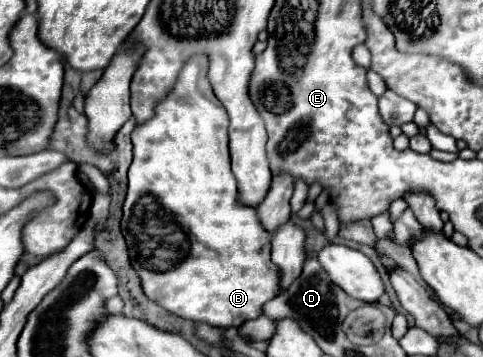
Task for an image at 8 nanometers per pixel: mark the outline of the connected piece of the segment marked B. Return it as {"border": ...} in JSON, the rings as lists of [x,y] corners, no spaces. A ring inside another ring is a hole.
{"border":[[[195,54],[189,56],[185,60],[185,66],[181,68],[177,82],[173,84],[173,88],[169,90],[169,94],[165,98],[161,98],[161,102],[153,108],[153,118],[149,118],[143,124],[137,124],[131,140],[133,140],[133,164],[129,168],[129,188],[127,188],[127,198],[123,204],[123,220],[121,220],[121,232],[127,240],[129,246],[129,260],[133,270],[137,272],[139,280],[141,280],[141,288],[145,292],[145,296],[153,302],[157,302],[159,306],[163,306],[165,310],[169,310],[171,314],[177,314],[181,318],[193,320],[193,322],[205,322],[217,328],[231,328],[231,326],[241,326],[245,320],[257,318],[261,316],[261,306],[275,298],[279,294],[279,270],[277,266],[271,262],[269,252],[271,252],[271,236],[263,230],[259,218],[257,218],[257,210],[253,208],[245,208],[239,204],[237,198],[237,186],[235,186],[235,178],[231,172],[231,164],[229,164],[229,148],[227,148],[227,126],[229,126],[229,118],[225,108],[221,106],[221,102],[217,100],[217,96],[211,90],[211,84],[207,80],[207,70],[209,70],[209,60],[203,54]],[[143,196],[153,196],[155,202],[163,208],[135,208],[137,202]]]}

